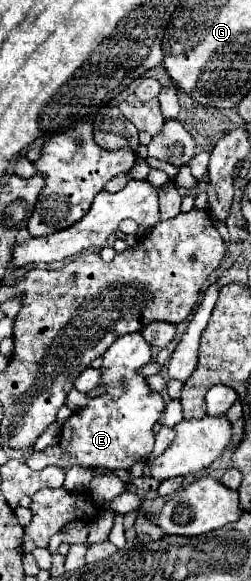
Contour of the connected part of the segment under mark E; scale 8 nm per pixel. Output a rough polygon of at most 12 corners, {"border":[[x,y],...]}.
{"border":[[141,333],[105,351],[105,393],[67,419],[57,447],[57,465],[131,469],[151,455],[165,409],[139,369]]}

